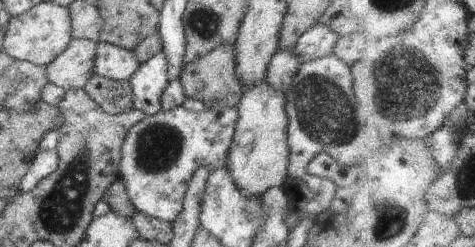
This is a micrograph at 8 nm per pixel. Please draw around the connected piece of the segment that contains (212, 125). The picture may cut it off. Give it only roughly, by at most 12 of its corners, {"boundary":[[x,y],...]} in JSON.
{"boundary":[[181,106],[129,130],[119,180],[172,224],[195,170],[226,167],[237,106]]}

